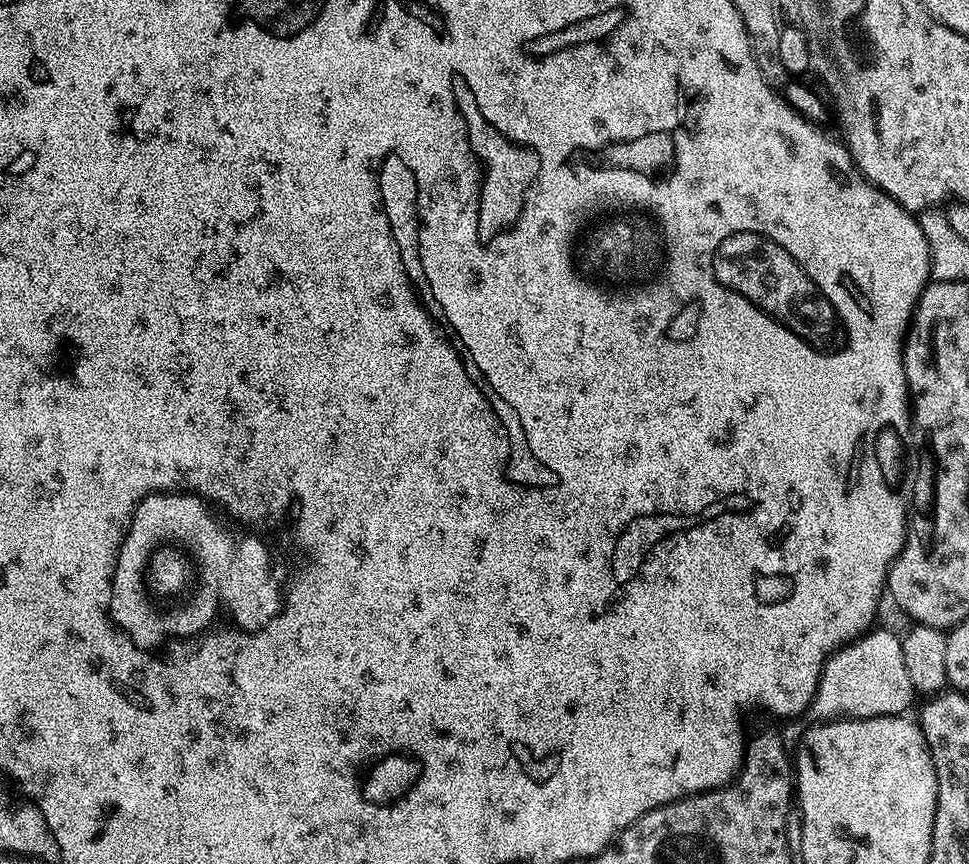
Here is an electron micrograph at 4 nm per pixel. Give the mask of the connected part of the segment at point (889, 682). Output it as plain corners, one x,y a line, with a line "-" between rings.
879,626
829,656
816,687
816,696
806,713
812,722
825,720
869,720
879,716
903,716
914,697
906,662
902,662
901,637

